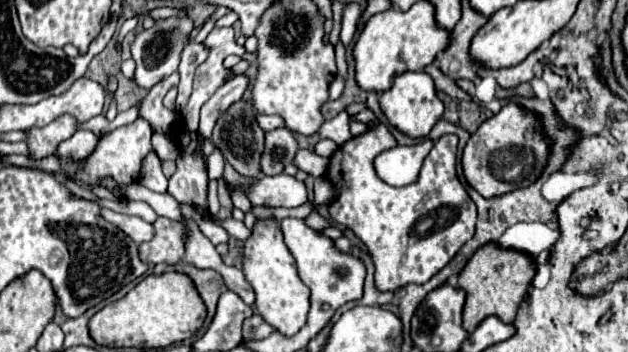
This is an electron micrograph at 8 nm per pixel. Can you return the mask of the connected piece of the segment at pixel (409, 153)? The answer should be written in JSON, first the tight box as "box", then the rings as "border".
{"box":[374,139,434,185],"border":[[[426,139],[422,143],[410,145],[410,147],[392,147],[388,151],[382,151],[374,159],[376,175],[386,181],[388,185],[410,185],[418,179],[422,161],[430,153],[434,141]]]}

